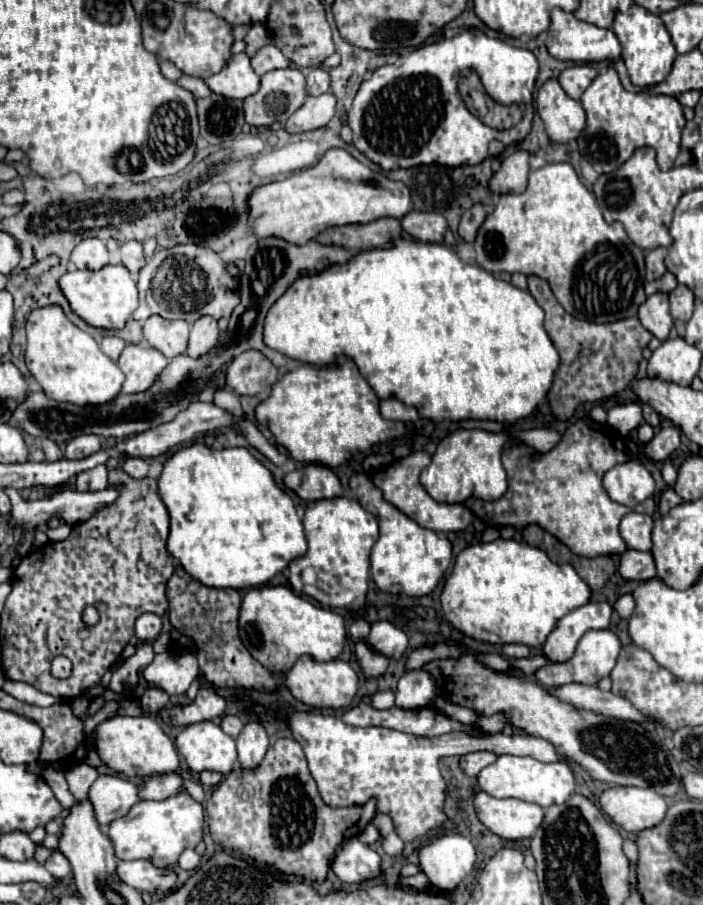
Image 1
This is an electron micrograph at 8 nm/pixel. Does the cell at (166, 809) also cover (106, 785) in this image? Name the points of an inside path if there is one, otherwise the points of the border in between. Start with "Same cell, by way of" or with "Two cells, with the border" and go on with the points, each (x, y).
Two cells, with the border (106, 829), (111, 825), (111, 822), (124, 818), (140, 799)

